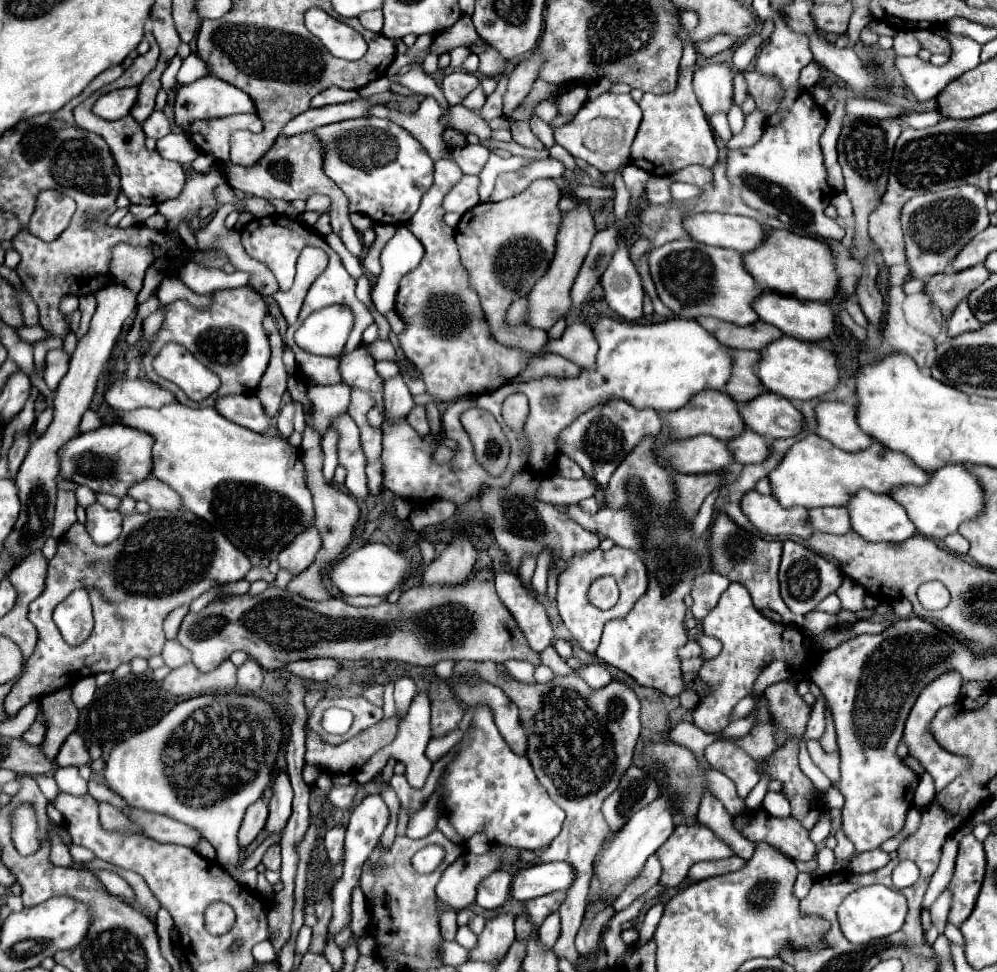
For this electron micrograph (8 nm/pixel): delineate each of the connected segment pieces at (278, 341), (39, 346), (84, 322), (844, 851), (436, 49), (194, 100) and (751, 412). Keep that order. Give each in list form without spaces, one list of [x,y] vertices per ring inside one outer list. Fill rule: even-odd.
[[[271,332],[269,336],[271,342],[271,360],[265,370],[265,376],[261,378],[261,384],[257,384],[255,396],[261,400],[261,406],[265,408],[265,414],[269,418],[275,416],[275,412],[281,406],[281,398],[287,386],[287,370],[281,360],[283,356],[283,338],[279,332]]]
[[[52,337],[34,343],[34,361],[37,368],[44,370],[47,352],[56,348],[57,345],[60,345],[60,347],[63,345],[61,338]]]
[[[89,294],[89,296],[79,296],[79,310],[81,310],[81,324],[79,324],[79,330],[75,332],[77,338],[81,338],[87,328],[89,328],[89,322],[91,322],[91,316],[95,312],[95,296]]]
[[[837,830],[835,832],[835,838],[837,838],[837,846],[835,846],[835,858],[839,860],[849,860],[853,854],[855,854],[855,848],[853,848],[853,842],[845,836],[845,832]]]
[[[463,16],[447,32],[435,36],[435,40],[431,44],[431,52],[433,54],[443,54],[443,52],[449,52],[455,46],[467,46],[471,40],[475,42],[475,40],[481,40],[481,38],[477,38],[477,32],[475,32],[475,28],[471,24],[471,18]]]
[[[205,76],[191,84],[185,84],[185,86],[177,88],[177,94],[175,94],[175,122],[183,130],[195,120],[223,118],[223,116],[233,116],[233,114],[255,114],[255,112],[257,112],[257,104],[249,94],[245,94],[243,90],[239,90],[233,84],[227,84],[215,76]]]
[[[763,392],[757,400],[739,406],[745,428],[761,434],[763,438],[787,438],[799,434],[804,425],[803,416],[797,406],[771,392]]]

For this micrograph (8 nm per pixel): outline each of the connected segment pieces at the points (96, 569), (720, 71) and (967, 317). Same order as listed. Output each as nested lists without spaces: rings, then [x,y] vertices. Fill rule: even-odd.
[[[149,510],[147,514],[131,512],[123,518],[123,532],[121,536],[107,544],[99,546],[91,540],[89,532],[83,524],[75,522],[69,532],[59,540],[57,554],[48,561],[47,586],[43,594],[31,602],[29,606],[29,620],[35,624],[39,632],[39,640],[35,646],[35,652],[27,660],[25,674],[13,684],[9,696],[5,698],[5,714],[13,718],[19,708],[29,704],[31,700],[37,700],[39,696],[47,696],[51,692],[57,692],[59,688],[71,688],[81,676],[95,676],[101,672],[113,672],[117,666],[127,664],[133,658],[145,658],[161,654],[165,644],[165,632],[163,632],[163,620],[165,616],[183,606],[191,604],[199,594],[205,590],[225,584],[225,582],[237,582],[243,580],[243,576],[251,570],[251,562],[243,552],[237,552],[229,540],[217,532],[209,522],[201,520],[199,516],[193,516],[189,510]],[[85,588],[89,592],[91,604],[93,604],[93,616],[95,616],[95,628],[91,636],[77,646],[75,650],[63,642],[51,614],[55,606],[65,600],[73,590]]]
[[[707,64],[695,70],[693,88],[707,118],[733,106],[733,72],[727,64]]]
[[[963,300],[953,316],[947,320],[947,336],[953,338],[953,336],[959,336],[959,334],[965,334],[965,332],[975,332],[977,328],[981,328],[981,324],[975,320],[971,308],[967,306],[967,302]]]

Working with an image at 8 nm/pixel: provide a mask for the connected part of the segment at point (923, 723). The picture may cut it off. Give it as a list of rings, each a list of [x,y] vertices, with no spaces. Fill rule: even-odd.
[[[947,672],[947,674],[943,674],[941,678],[937,678],[937,682],[931,682],[931,684],[921,692],[921,696],[917,698],[917,702],[915,702],[915,706],[911,708],[911,714],[909,714],[907,722],[905,722],[903,742],[907,744],[909,756],[913,756],[915,760],[919,760],[919,764],[933,776],[937,792],[943,790],[943,788],[953,780],[953,776],[959,773],[959,771],[963,771],[969,764],[968,759],[949,754],[949,752],[945,752],[941,746],[937,746],[937,740],[933,740],[933,734],[929,732],[929,722],[933,720],[933,716],[937,714],[937,710],[959,700],[959,696],[961,696],[961,684],[963,684],[963,680],[961,680],[961,676],[959,676],[957,672]]]

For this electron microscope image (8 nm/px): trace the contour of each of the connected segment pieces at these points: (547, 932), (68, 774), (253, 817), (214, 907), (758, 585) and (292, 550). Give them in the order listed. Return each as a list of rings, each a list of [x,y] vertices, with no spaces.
[[[553,912],[539,926],[541,944],[545,944],[547,948],[553,948],[555,942],[557,942],[557,938],[559,938],[559,934],[561,934],[561,918],[557,916],[557,912]]]
[[[57,768],[55,770],[55,782],[59,786],[61,792],[73,794],[73,796],[81,796],[87,794],[87,782],[79,776],[79,768]]]
[[[257,800],[247,808],[241,830],[239,830],[239,844],[241,846],[251,844],[255,840],[255,836],[263,830],[263,826],[267,822],[267,810],[269,808],[267,808],[265,800]]]
[[[221,902],[212,903],[205,912],[205,926],[211,934],[227,934],[235,924],[235,912]]]
[[[717,514],[711,526],[711,560],[713,560],[713,570],[727,576],[731,582],[743,584],[757,610],[773,610],[781,614],[783,622],[789,626],[803,626],[803,616],[795,616],[785,602],[779,596],[779,580],[777,580],[777,570],[779,570],[779,558],[781,558],[781,542],[765,542],[761,536],[753,536],[745,530],[741,530],[733,520],[729,520],[725,514]]]
[[[309,526],[305,528],[305,532],[301,532],[301,536],[295,536],[295,540],[279,552],[277,560],[281,568],[287,568],[293,572],[293,576],[297,576],[305,568],[309,568],[309,564],[313,564],[313,558],[317,556],[319,550],[321,536],[315,526]]]

